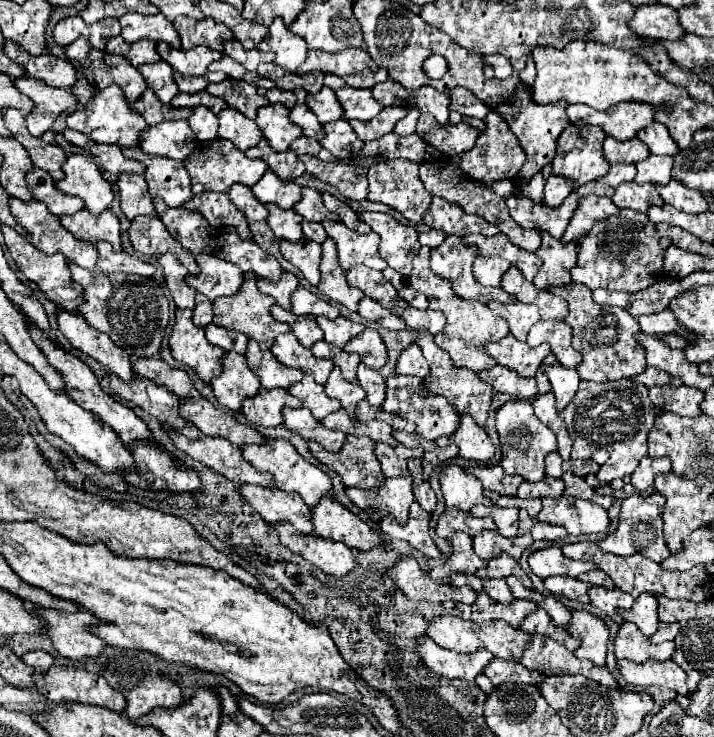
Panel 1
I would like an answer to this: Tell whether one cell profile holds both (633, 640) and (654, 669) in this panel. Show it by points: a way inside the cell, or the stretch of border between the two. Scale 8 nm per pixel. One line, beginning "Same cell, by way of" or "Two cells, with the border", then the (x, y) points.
Two cells, with the border (616, 659), (627, 659), (638, 663), (646, 662), (651, 658), (662, 661), (671, 659)

